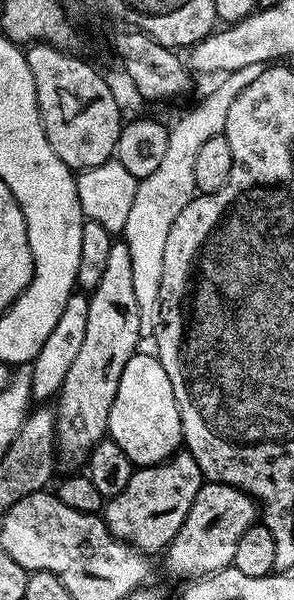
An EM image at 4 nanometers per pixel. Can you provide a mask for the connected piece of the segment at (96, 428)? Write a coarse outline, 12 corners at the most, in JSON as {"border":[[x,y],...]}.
{"border":[[114,240],[55,399],[57,460],[84,467],[142,345],[130,249]]}

